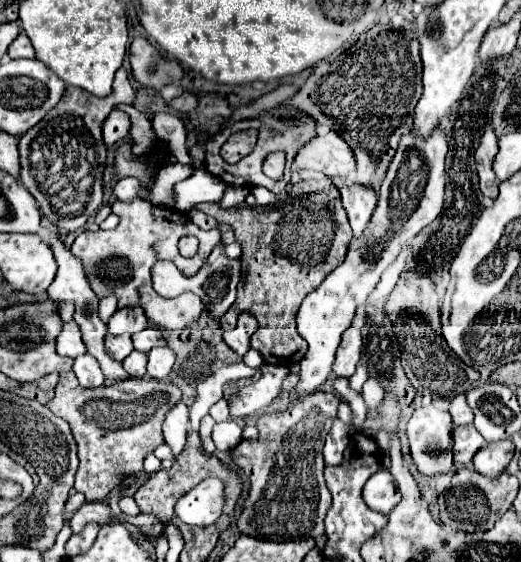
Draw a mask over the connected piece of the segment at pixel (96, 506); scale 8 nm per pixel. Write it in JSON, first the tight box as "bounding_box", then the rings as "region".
{"bounding_box":[70,501,112,533],"region":[[[90,501],[90,503],[84,503],[70,519],[70,527],[72,527],[72,533],[80,533],[84,529],[86,523],[98,523],[100,527],[102,525],[108,525],[112,523],[112,515],[110,515],[110,505],[104,503],[104,501]]]}

